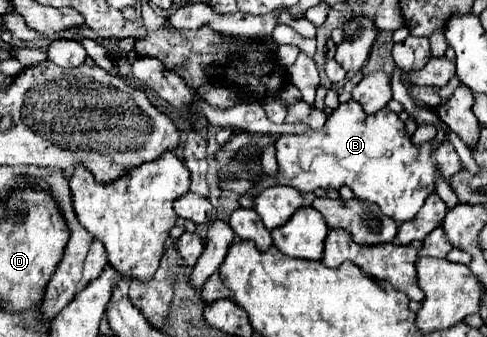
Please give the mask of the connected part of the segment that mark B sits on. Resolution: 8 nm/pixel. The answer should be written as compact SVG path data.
M353 99L341 103L337 107L337 113L327 115L327 121L321 129L307 129L301 135L281 135L277 139L277 175L275 177L263 173L261 165L255 163L255 157L257 157L255 149L249 149L249 153L247 153L247 159L251 161L249 173L257 175L257 179L255 179L255 187L253 187L255 193L247 191L239 197L239 205L243 209L253 209L253 199L257 197L257 193L261 193L263 189L267 189L271 185L291 185L299 193L313 193L315 189L341 189L343 185L347 185L353 191L355 199L377 203L381 207L381 211L397 223L409 221L417 215L417 211L423 207L425 199L431 193L435 193L437 179L449 181L453 175L457 175L463 169L463 163L449 141L439 143L437 139L431 139L431 141L423 143L423 147L413 145L411 135L407 133L405 123L399 119L397 113L383 108L377 113L367 115L361 105Z

